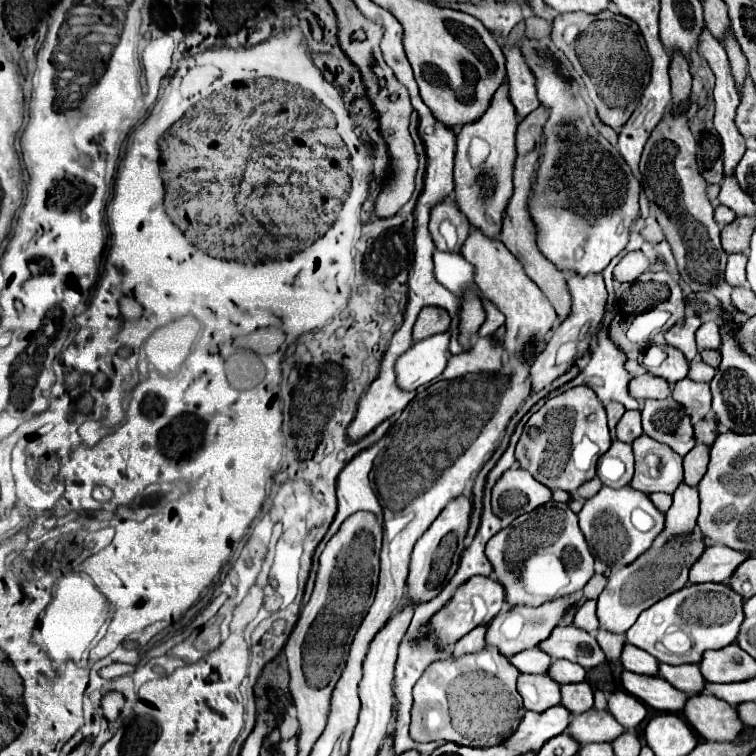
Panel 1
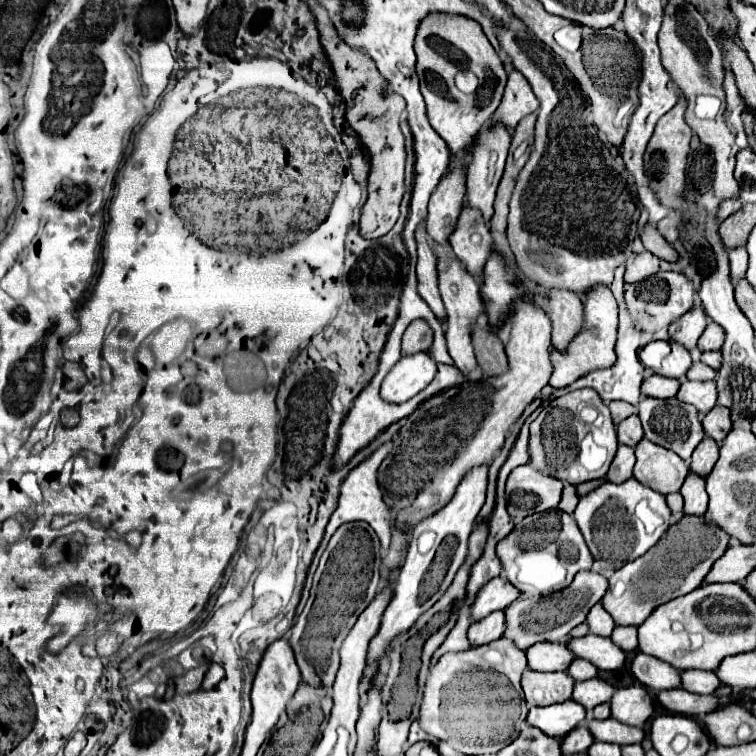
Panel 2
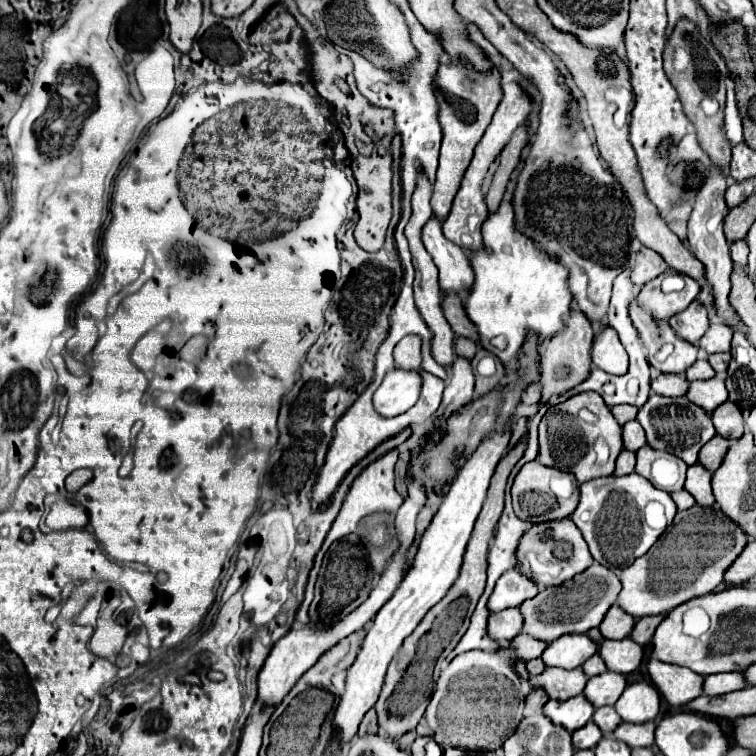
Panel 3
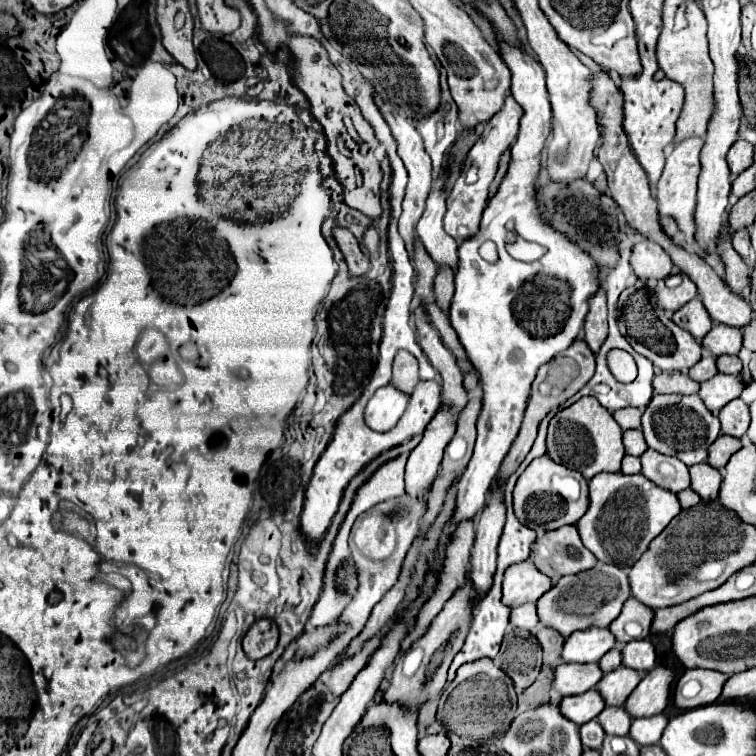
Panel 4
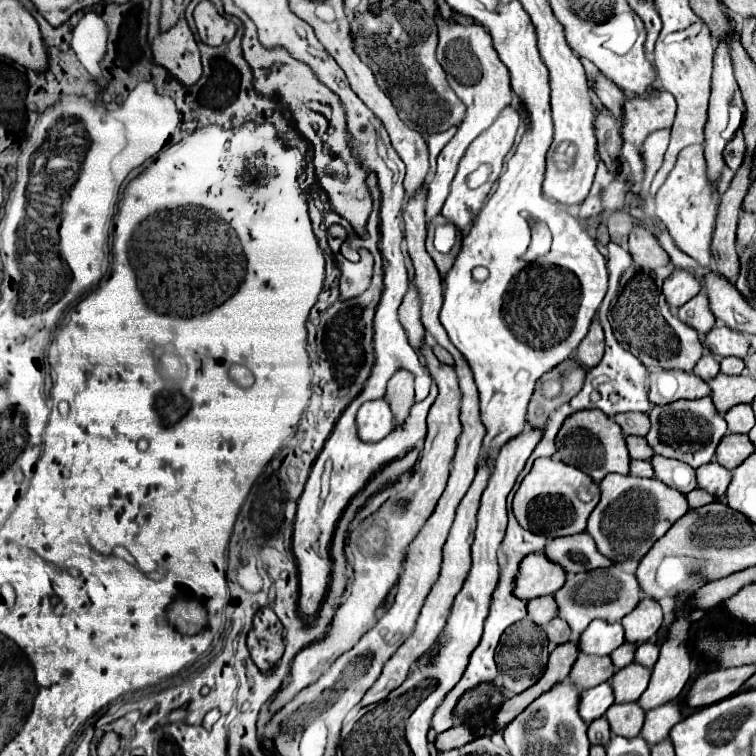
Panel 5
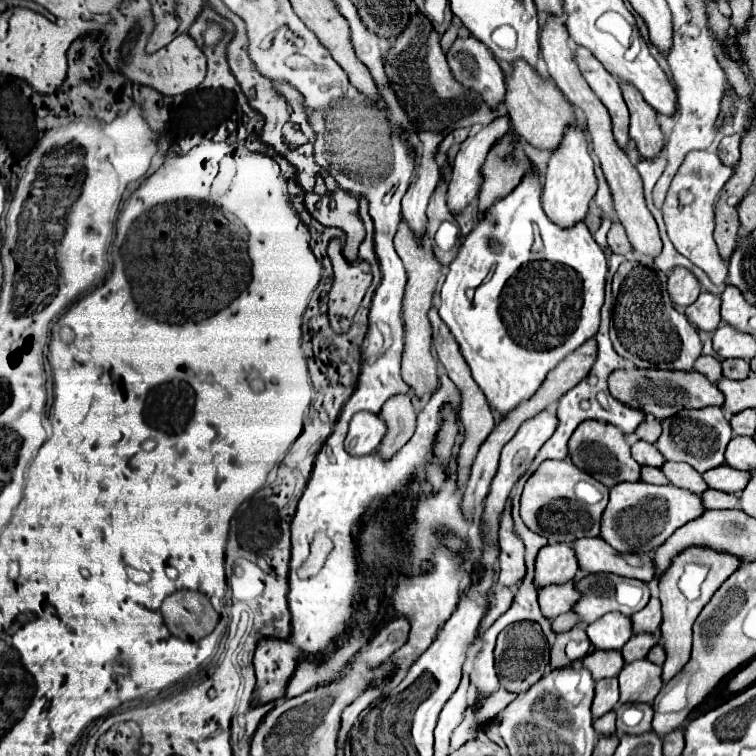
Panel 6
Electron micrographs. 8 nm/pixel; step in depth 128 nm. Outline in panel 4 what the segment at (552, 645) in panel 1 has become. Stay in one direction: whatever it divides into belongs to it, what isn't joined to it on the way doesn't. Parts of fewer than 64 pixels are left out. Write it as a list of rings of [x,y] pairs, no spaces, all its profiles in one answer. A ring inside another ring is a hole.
[[[632,640],[624,644],[620,654],[622,654],[622,666],[638,672],[648,672],[656,662],[654,646],[648,640]]]

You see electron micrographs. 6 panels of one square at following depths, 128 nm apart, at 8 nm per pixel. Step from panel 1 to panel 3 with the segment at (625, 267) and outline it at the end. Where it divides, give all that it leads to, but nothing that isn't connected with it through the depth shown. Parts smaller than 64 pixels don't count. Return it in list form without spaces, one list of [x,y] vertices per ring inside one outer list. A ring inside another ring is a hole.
[[[642,248],[636,254],[636,264],[632,268],[632,282],[636,286],[644,286],[648,280],[660,276],[662,272],[668,270],[668,264],[662,260],[662,256],[658,256],[654,250]]]

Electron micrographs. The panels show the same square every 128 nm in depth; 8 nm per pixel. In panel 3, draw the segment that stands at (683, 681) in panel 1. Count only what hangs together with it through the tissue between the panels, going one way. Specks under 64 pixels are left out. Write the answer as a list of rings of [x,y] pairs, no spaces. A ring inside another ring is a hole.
[[[728,672],[728,674],[710,674],[704,676],[704,684],[702,690],[706,696],[720,696],[726,692],[734,692],[744,688],[744,680],[740,676],[740,672]]]

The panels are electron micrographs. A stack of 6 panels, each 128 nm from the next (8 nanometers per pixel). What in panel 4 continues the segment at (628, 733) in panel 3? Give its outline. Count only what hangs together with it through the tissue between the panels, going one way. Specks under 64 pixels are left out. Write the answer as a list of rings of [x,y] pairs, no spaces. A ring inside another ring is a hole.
[[[664,714],[650,716],[650,718],[638,718],[638,720],[632,720],[632,726],[630,726],[630,734],[628,736],[638,746],[658,744],[658,740],[660,740],[666,724],[668,724],[668,718]]]

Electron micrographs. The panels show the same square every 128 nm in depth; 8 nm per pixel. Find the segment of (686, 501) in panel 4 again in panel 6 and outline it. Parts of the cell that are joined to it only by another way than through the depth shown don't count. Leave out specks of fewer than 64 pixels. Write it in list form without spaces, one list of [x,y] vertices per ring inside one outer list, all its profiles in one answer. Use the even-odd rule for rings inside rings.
[[[704,490],[700,494],[704,508],[736,508],[738,506],[738,496],[736,494],[726,494],[720,490]]]

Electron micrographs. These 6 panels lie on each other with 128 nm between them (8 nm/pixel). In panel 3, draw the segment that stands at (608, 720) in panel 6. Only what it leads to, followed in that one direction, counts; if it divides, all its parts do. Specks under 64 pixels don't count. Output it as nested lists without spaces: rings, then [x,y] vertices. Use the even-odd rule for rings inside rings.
[[[592,720],[586,726],[582,726],[582,728],[572,732],[572,744],[578,750],[580,748],[594,748],[600,738],[602,738],[602,732],[600,732],[600,728]]]

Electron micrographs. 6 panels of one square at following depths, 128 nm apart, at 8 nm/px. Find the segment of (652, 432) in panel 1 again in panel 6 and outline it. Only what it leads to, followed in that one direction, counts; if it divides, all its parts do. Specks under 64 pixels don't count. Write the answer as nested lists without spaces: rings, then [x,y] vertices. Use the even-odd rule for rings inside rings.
[[[706,406],[698,410],[684,408],[678,414],[662,420],[662,434],[656,440],[656,448],[666,460],[686,462],[696,472],[702,474],[710,468],[724,464],[724,450],[730,438],[732,438],[732,428],[718,406]]]

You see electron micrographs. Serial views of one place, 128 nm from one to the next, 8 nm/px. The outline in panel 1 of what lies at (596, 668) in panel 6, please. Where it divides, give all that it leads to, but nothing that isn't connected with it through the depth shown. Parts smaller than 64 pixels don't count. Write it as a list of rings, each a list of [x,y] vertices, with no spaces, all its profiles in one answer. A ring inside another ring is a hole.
[[[546,674],[518,676],[518,692],[524,700],[524,708],[532,712],[544,712],[560,702],[560,684],[548,680]]]

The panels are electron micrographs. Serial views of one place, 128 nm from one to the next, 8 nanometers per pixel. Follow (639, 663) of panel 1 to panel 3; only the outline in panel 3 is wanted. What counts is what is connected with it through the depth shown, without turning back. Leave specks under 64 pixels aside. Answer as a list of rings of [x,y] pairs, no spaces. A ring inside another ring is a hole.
[[[648,658],[646,670],[652,684],[672,706],[680,706],[688,700],[694,700],[694,696],[702,694],[700,684],[704,678],[688,668]]]

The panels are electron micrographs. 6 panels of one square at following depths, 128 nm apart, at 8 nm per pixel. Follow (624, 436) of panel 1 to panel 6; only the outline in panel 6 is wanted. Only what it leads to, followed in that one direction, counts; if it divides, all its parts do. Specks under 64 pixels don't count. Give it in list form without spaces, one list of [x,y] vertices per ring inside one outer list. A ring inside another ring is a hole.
[[[640,440],[632,444],[632,458],[642,466],[660,468],[664,464],[664,456],[658,452],[658,448],[650,442],[640,442]]]

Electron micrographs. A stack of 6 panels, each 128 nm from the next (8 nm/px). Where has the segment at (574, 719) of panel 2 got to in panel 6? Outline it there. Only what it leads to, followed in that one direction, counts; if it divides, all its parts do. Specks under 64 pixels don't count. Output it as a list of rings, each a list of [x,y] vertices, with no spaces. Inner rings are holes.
[[[606,678],[596,682],[596,696],[592,702],[592,716],[600,718],[606,712],[614,708],[618,702],[618,680],[616,678]]]

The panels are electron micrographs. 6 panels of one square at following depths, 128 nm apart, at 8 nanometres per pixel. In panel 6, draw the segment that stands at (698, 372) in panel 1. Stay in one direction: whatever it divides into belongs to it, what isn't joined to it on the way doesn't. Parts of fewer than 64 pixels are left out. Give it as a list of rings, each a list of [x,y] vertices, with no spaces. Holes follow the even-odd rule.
[[[702,354],[702,356],[696,360],[694,370],[700,372],[700,374],[704,374],[704,376],[706,376],[710,382],[714,382],[714,384],[722,378],[720,360],[716,360],[714,356],[704,356],[704,354]]]

